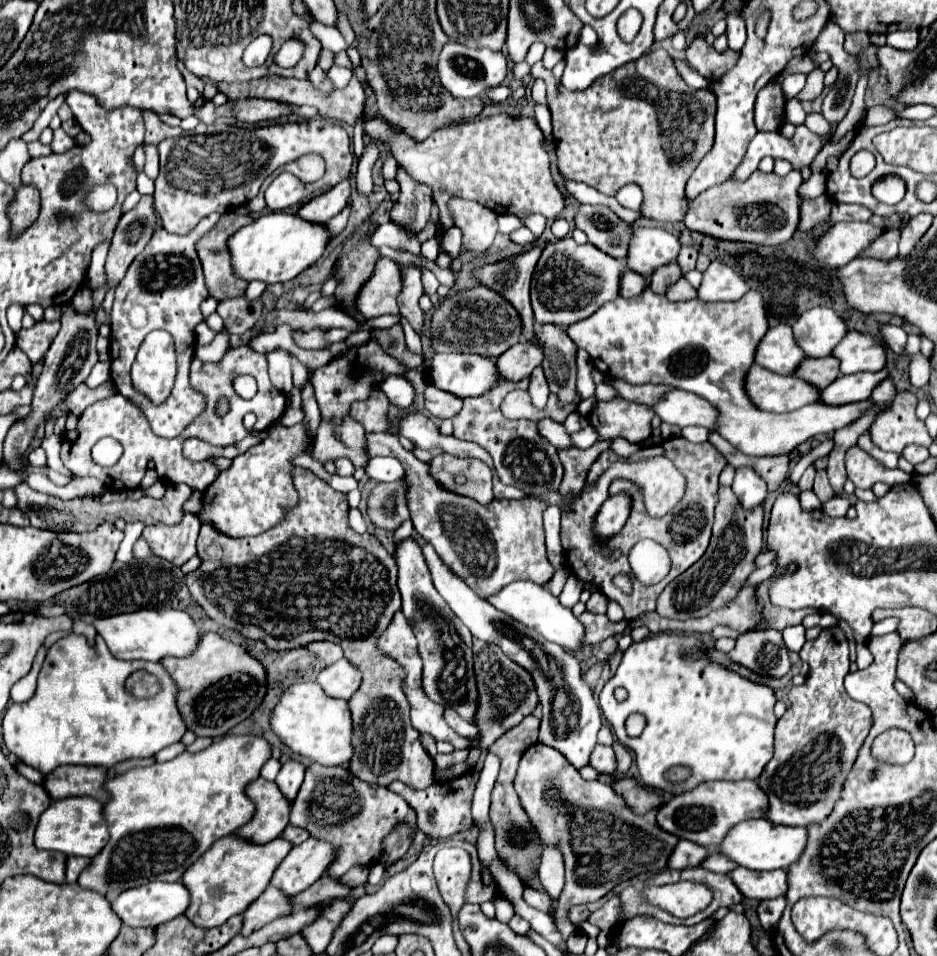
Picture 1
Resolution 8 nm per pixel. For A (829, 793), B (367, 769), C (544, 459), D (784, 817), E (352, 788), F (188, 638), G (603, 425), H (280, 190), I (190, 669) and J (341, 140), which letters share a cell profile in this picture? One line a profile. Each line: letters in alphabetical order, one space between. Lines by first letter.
A D
B
C
E
F
G
H J
I

